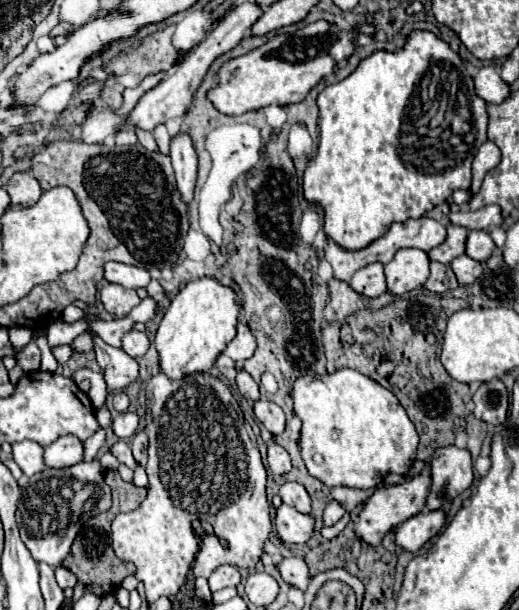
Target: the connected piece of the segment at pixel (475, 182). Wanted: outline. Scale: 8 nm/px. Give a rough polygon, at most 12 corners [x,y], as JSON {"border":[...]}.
{"border":[[484,142],[472,164],[474,196],[492,168],[500,164],[500,148]]}

